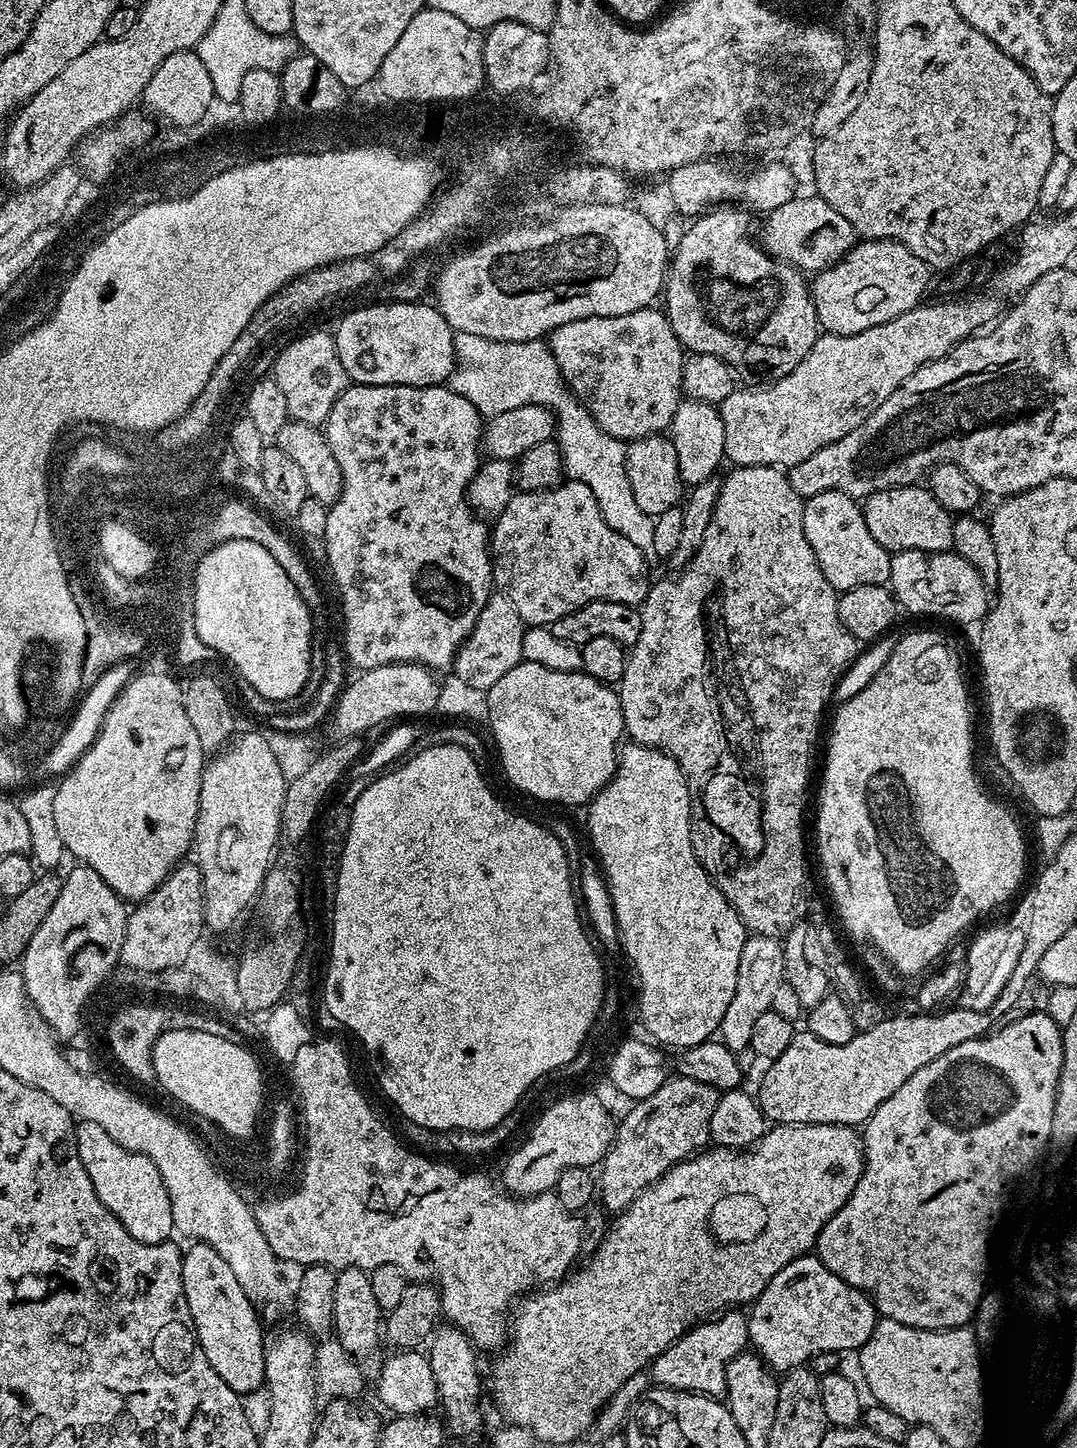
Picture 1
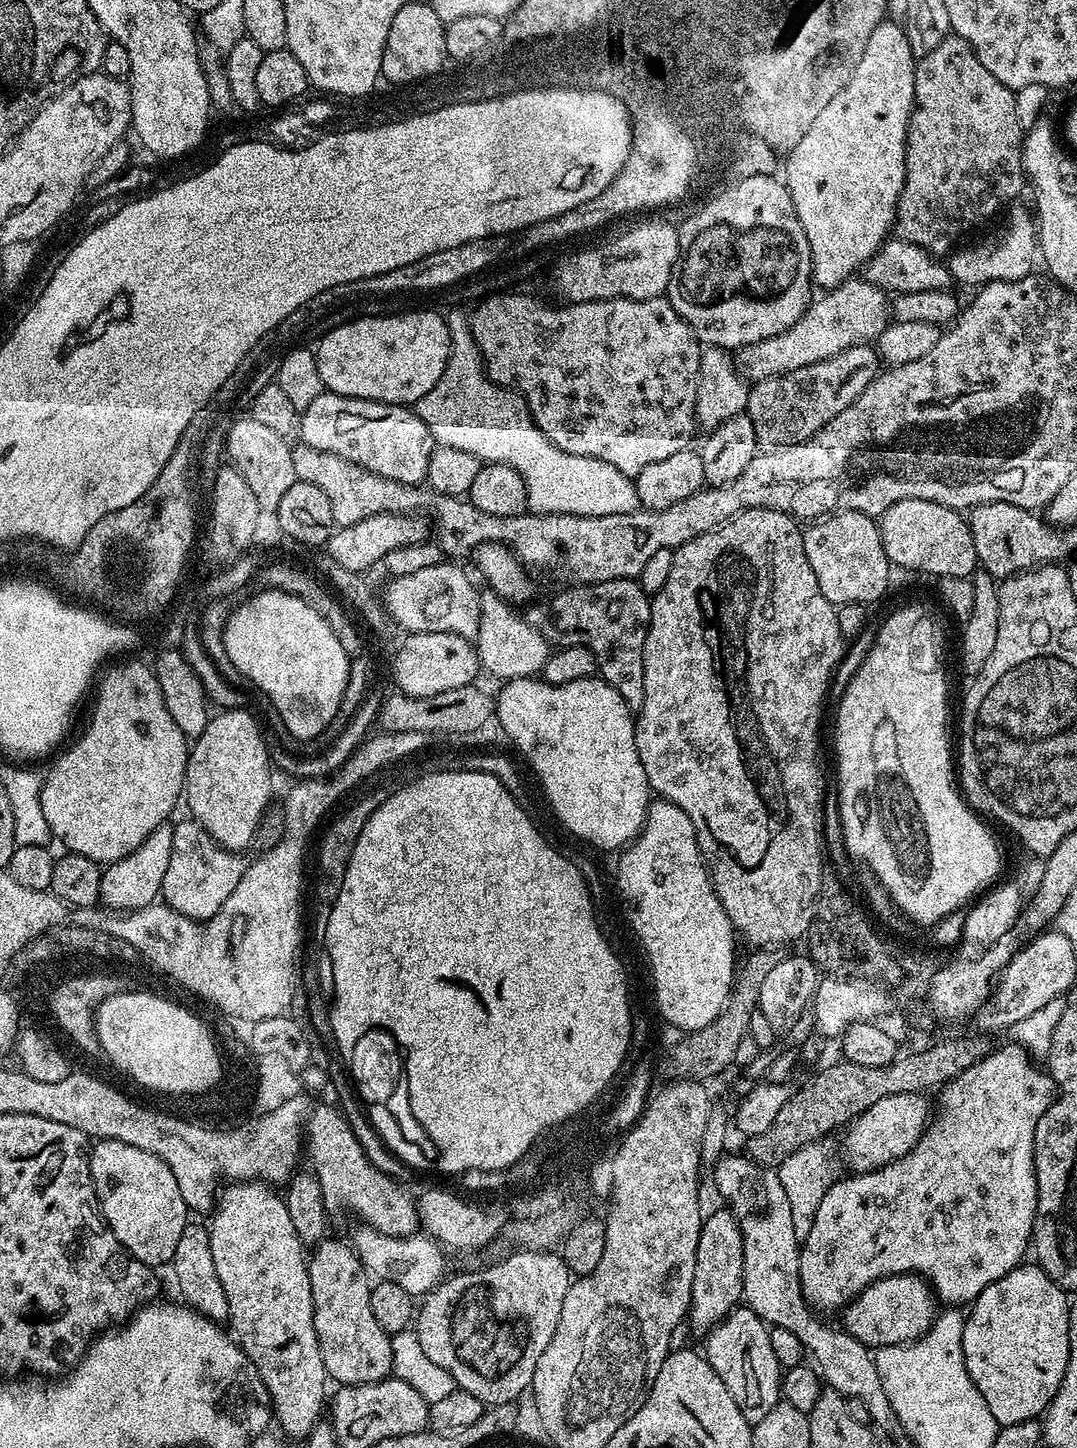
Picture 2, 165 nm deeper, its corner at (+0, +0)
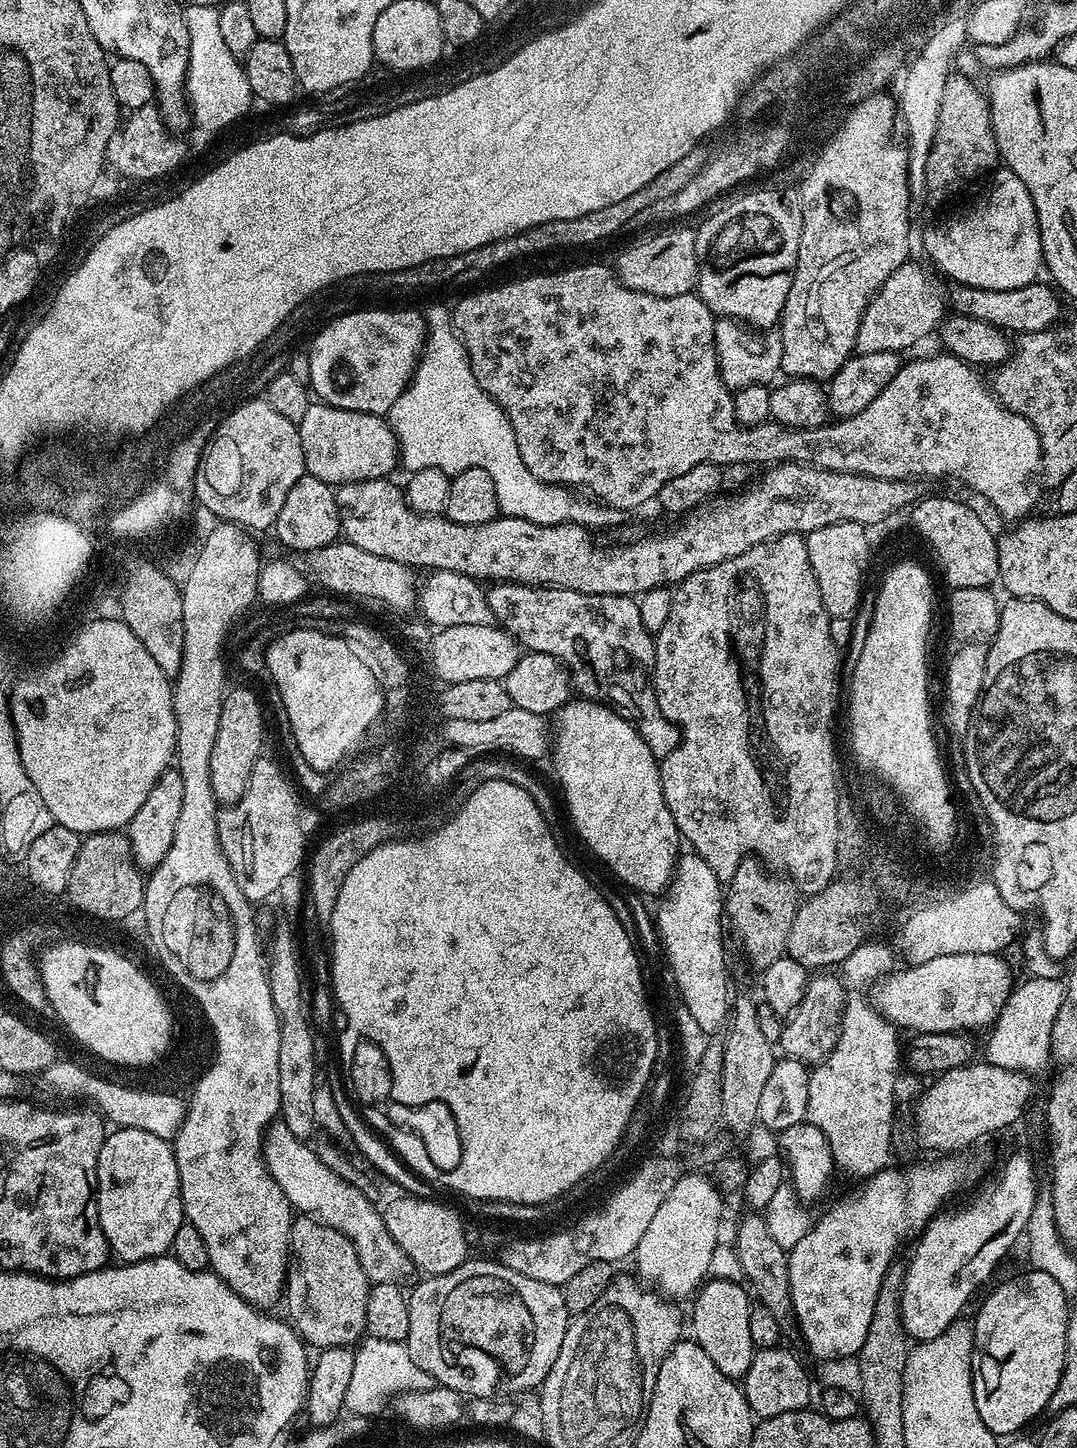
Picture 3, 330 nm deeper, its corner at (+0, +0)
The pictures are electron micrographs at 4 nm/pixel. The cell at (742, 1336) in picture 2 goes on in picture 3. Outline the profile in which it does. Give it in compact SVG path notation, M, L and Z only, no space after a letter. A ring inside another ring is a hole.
M709 1279L700 1284L695 1298L696 1301L692 1304L691 1339L695 1340L698 1346L702 1346L702 1350L706 1350L710 1362L714 1362L714 1366L718 1366L718 1370L722 1370L722 1374L726 1374L732 1380L739 1381L746 1374L746 1370L750 1368L754 1351L750 1338L749 1318L752 1304L750 1303L749 1289L740 1282Z

